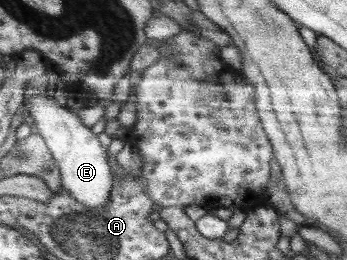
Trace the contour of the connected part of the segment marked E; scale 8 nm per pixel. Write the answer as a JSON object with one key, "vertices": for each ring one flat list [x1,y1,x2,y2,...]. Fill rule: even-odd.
{"vertices":[[44,94,26,99,26,109,32,115,35,131,42,135,58,161,63,176,63,188,89,209,104,208,112,197,112,171,108,167,108,155,94,135,82,122,79,115,68,107,59,105,54,97]]}

